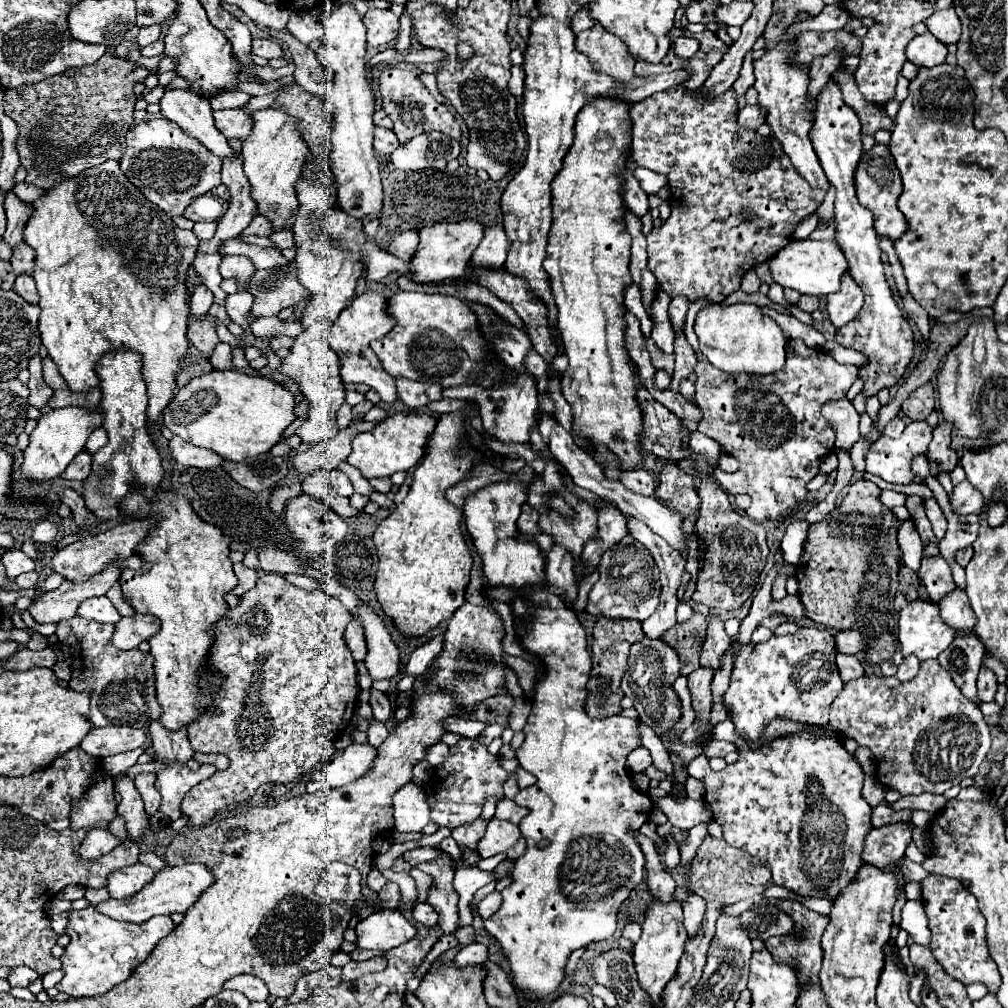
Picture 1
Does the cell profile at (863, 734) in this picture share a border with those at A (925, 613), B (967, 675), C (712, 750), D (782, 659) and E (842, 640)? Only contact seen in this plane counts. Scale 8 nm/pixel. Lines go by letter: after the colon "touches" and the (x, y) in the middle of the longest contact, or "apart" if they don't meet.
A: touches (929, 659)
B: touches (955, 684)
C: apart
D: touches (831, 704)
E: apart

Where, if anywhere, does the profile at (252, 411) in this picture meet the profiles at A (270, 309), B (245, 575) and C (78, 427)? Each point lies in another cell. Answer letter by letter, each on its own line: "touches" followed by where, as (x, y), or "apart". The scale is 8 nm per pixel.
A: apart
B: apart
C: apart

